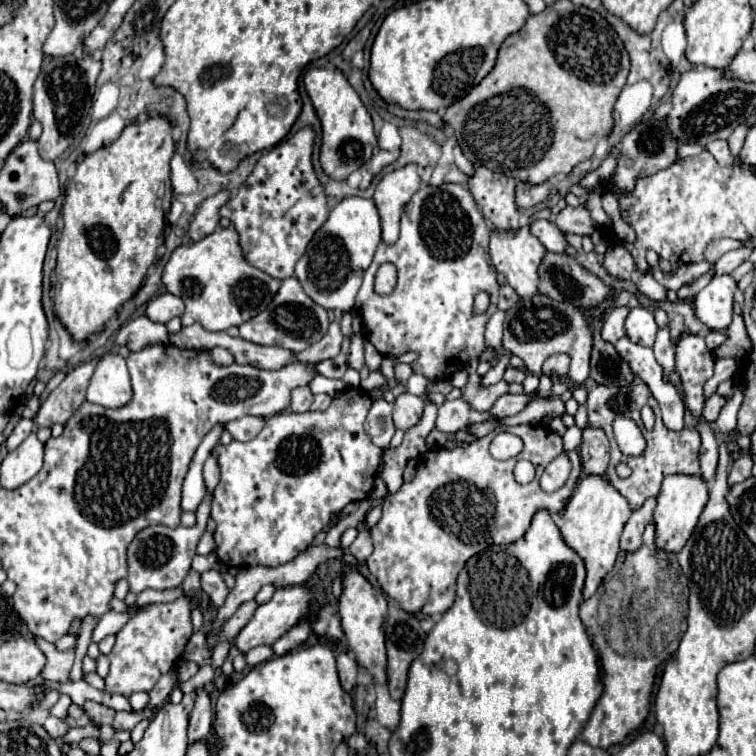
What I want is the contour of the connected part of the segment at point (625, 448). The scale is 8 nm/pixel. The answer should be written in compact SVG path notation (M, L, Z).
M616 417L612 427L614 427L614 439L618 443L618 449L624 455L632 455L632 457L642 455L642 451L646 449L646 439L634 419Z

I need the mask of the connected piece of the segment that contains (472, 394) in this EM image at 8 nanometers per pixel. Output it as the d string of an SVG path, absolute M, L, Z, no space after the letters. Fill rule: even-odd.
M472 373L468 385L462 391L464 391L464 399L474 409L488 411L498 397L502 397L502 395L508 393L508 383L506 381L500 381L500 383L492 385L492 387L480 387L480 377L476 373Z

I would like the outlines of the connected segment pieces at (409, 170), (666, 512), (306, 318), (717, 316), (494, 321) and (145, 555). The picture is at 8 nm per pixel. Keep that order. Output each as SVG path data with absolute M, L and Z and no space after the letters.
M404 165L392 173L386 173L376 187L374 201L382 221L382 241L392 245L398 241L400 215L410 197L420 189L420 177L416 165Z
M672 475L666 477L658 495L658 505L654 511L654 525L656 525L656 547L666 553L678 553L688 537L692 535L700 513L708 501L708 485L702 477L688 477L688 475Z
M288 277L282 281L282 287L278 289L276 297L254 319L240 325L240 337L258 345L278 345L288 351L302 351L308 345L320 341L328 331L328 311L320 305L316 305L302 289L300 281L296 277Z
M716 275L698 295L694 303L696 317L714 331L726 331L732 321L736 281L732 275Z
M496 311L486 325L486 343L488 347L502 345L502 327L504 327L504 311Z
M206 495L206 499L200 503L196 510L196 525L194 527L164 527L164 525L150 525L142 529L134 541L128 547L128 583L130 591L140 593L144 589L172 589L182 585L184 577L190 571L192 557L196 555L196 545L206 529L206 521L210 517L210 505L212 495Z

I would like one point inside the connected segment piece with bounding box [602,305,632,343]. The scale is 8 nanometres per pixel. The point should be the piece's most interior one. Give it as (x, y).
(613, 329)

